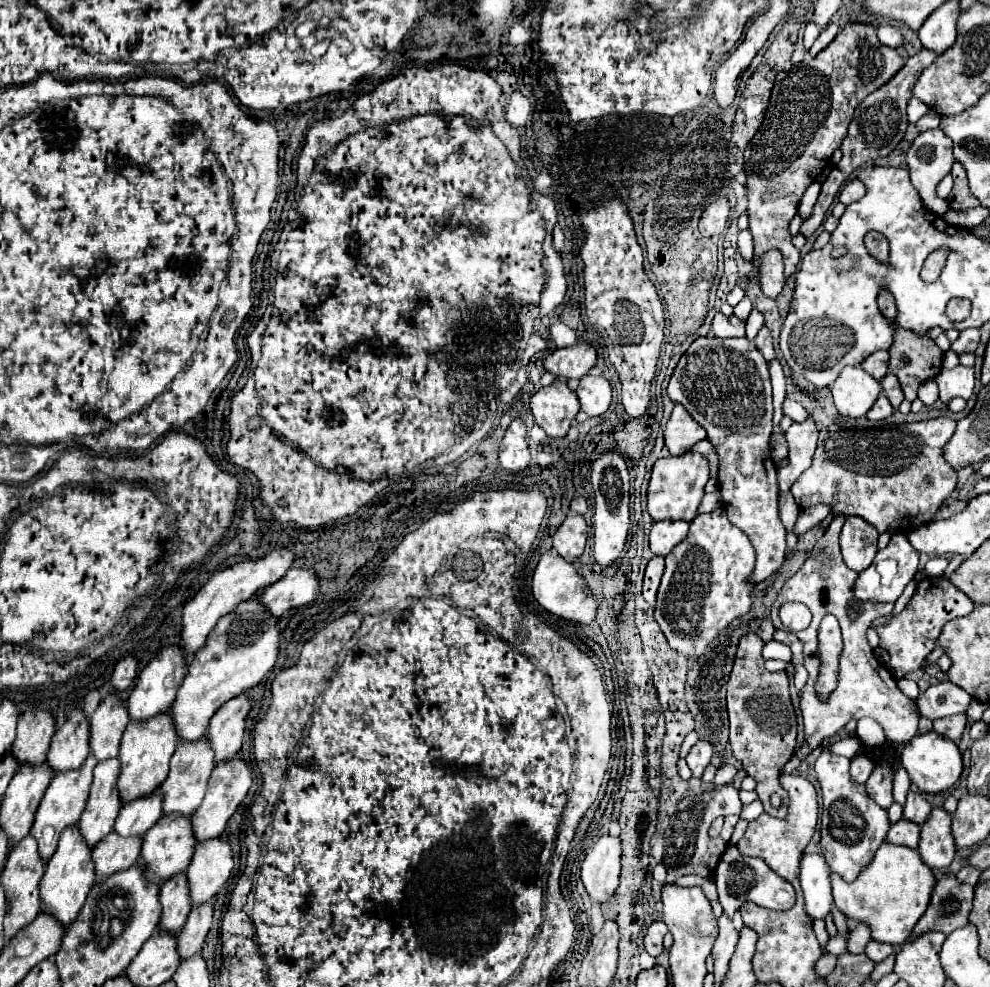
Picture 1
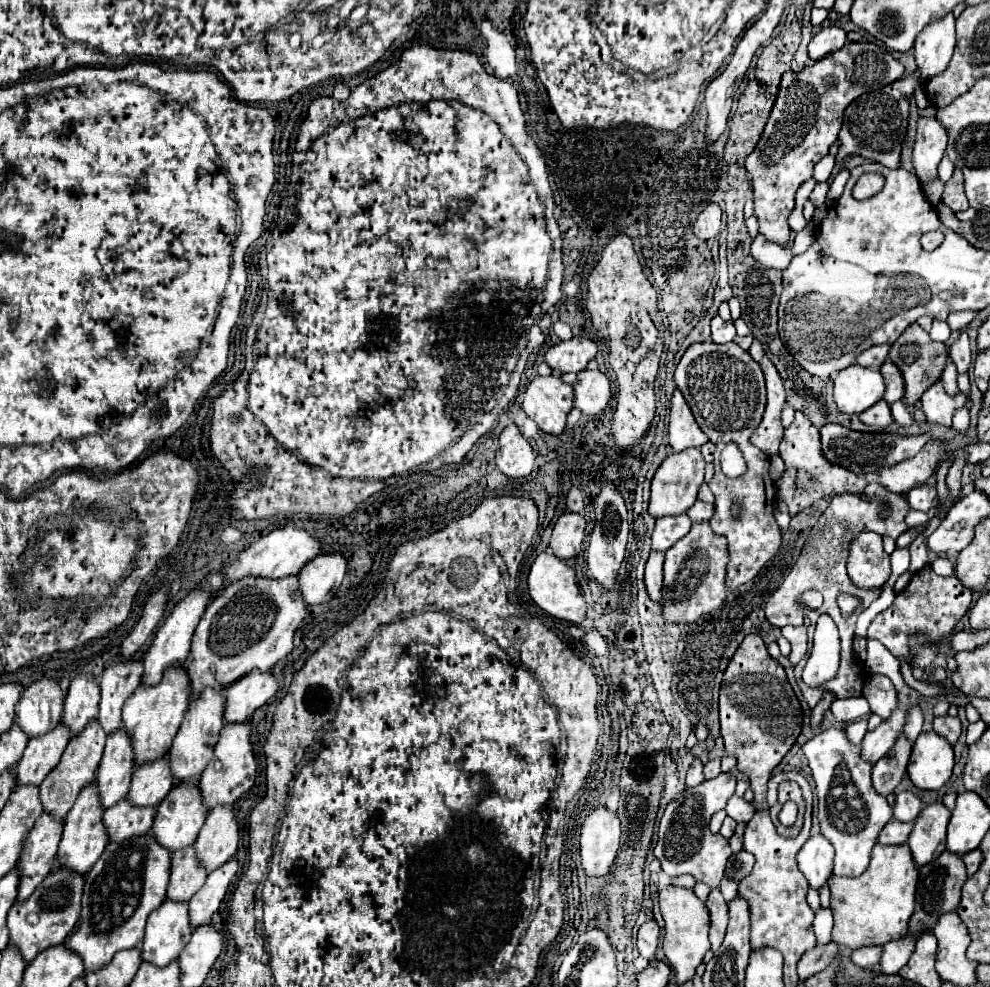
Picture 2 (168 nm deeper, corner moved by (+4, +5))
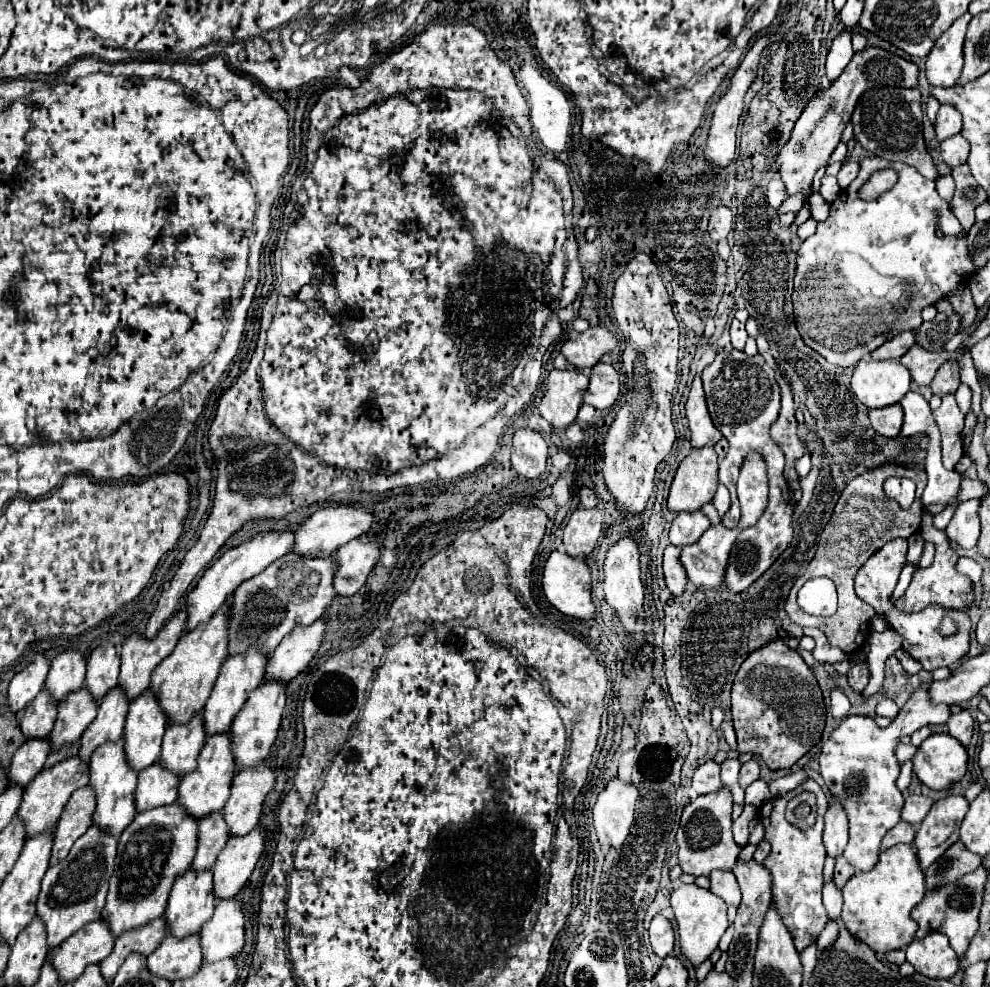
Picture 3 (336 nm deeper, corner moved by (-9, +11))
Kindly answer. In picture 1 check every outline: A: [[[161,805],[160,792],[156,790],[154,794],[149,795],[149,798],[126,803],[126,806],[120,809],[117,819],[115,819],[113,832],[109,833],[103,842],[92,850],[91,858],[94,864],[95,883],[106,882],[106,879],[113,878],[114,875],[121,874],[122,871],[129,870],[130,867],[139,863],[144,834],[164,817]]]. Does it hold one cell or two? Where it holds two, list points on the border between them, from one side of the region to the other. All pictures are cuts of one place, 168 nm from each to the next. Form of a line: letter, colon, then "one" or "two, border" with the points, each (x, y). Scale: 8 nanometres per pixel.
A: two, border (113, 833), (120, 837), (142, 838)

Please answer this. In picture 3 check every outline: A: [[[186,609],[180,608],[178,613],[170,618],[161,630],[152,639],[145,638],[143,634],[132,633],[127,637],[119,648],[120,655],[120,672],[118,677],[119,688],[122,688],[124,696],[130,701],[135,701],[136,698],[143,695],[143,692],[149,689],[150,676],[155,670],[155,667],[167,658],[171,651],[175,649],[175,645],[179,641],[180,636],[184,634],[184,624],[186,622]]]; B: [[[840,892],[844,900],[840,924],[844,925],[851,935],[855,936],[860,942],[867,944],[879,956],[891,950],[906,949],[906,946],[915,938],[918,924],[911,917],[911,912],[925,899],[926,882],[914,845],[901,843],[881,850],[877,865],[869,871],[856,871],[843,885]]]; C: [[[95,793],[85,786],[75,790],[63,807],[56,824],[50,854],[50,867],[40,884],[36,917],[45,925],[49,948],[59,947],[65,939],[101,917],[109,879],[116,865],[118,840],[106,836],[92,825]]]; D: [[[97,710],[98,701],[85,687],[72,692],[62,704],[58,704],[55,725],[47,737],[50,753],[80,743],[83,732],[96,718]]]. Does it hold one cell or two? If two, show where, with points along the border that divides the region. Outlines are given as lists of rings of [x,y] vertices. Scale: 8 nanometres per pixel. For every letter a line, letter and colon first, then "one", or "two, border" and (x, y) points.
A: one
B: one
C: two, border (92, 825), (72, 844), (64, 857), (50, 865)
D: one

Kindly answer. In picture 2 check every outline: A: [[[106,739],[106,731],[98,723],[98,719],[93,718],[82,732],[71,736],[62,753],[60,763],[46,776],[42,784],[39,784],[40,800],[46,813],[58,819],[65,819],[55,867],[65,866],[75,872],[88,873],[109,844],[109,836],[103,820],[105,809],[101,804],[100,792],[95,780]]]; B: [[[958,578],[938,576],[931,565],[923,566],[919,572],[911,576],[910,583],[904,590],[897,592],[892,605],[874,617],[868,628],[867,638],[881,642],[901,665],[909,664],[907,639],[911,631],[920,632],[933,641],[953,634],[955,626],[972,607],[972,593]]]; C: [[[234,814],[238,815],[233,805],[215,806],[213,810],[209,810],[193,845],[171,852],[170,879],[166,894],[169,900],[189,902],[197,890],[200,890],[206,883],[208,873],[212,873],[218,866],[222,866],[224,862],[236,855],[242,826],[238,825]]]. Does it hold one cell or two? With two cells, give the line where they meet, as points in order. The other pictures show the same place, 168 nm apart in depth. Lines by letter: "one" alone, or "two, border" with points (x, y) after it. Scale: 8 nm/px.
A: two, border (94, 780), (80, 791), (65, 814), (65, 818)
B: one
C: two, border (193, 844), (196, 857), (207, 873)

